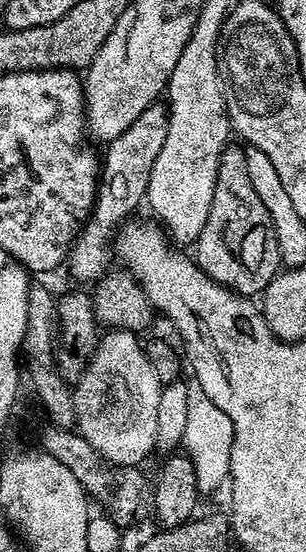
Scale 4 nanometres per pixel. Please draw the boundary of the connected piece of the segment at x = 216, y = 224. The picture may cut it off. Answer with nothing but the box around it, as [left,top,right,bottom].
[193,144,281,296]

